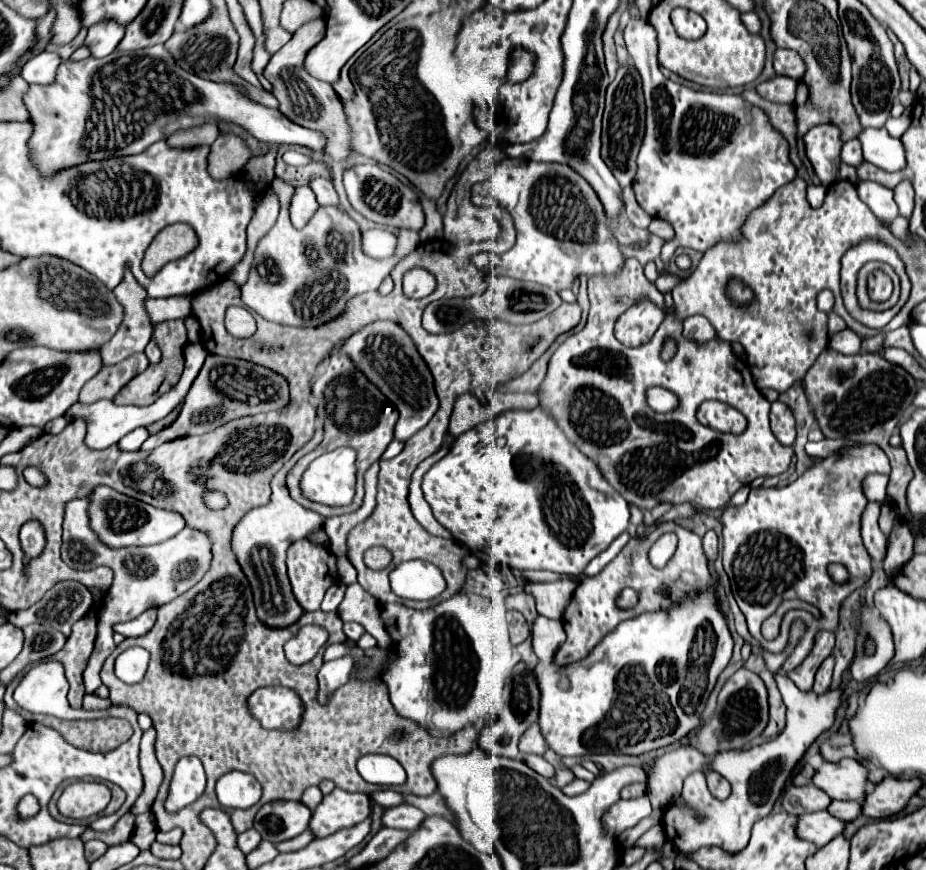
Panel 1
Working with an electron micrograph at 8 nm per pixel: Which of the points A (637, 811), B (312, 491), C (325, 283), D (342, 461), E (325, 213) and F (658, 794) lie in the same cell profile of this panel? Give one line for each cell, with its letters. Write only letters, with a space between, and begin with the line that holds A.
A
B D
C E
F

